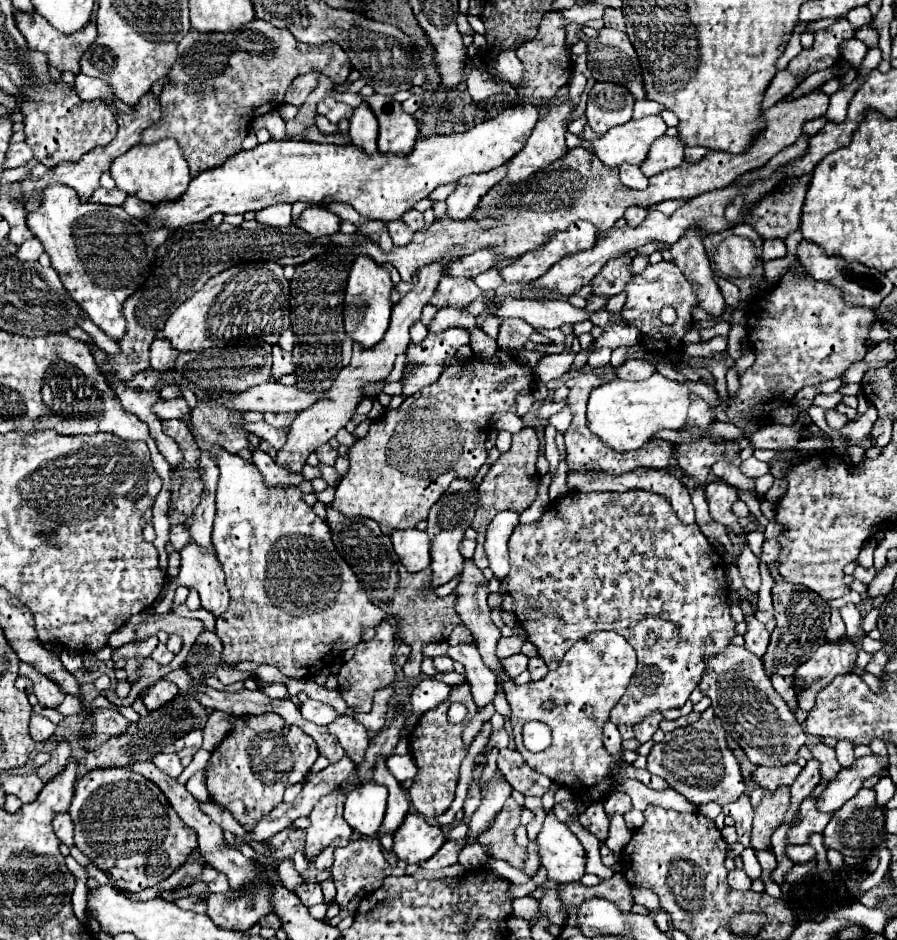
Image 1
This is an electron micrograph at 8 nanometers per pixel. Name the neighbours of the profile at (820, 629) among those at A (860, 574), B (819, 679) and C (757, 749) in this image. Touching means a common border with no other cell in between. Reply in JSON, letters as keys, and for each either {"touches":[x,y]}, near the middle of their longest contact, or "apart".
{"A":"apart","B":{"touches":[807,659]},"C":{"touches":[765,668]}}

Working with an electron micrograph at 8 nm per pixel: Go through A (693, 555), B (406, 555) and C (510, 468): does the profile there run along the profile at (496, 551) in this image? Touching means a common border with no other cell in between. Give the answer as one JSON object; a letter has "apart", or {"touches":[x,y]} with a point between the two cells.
{"A":{"touches":[508,549]},"B":"apart","C":{"touches":[498,513]}}

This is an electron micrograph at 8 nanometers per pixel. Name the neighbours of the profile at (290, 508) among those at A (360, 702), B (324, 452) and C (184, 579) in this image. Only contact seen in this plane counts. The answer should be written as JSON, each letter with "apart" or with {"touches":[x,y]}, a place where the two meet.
{"A":{"touches":[382,621]},"B":"apart","C":{"touches":[224,580]}}

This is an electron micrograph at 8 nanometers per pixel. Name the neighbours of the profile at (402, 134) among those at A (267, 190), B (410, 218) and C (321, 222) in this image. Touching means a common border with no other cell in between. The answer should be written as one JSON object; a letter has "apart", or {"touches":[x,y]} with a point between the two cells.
{"A":{"touches":[398,155]},"B":"apart","C":"apart"}

